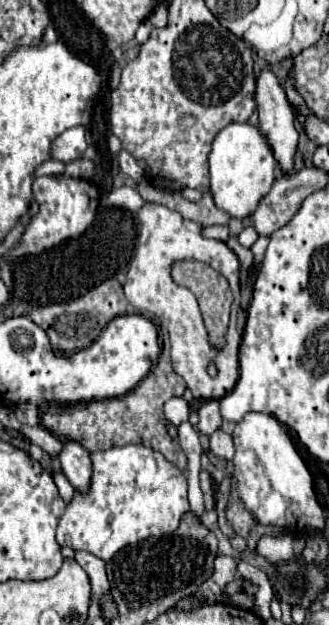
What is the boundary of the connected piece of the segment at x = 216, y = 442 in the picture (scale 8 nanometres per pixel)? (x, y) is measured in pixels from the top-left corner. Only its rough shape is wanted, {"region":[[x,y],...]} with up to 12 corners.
{"region":[[224,431],[210,435],[210,451],[216,457],[232,459],[234,443]]}

